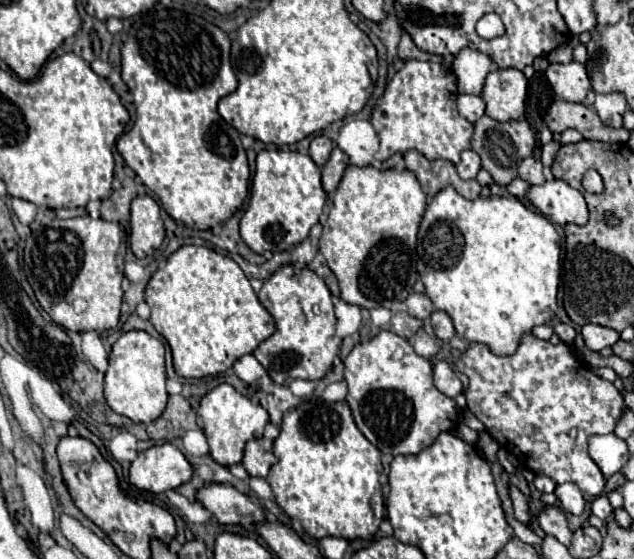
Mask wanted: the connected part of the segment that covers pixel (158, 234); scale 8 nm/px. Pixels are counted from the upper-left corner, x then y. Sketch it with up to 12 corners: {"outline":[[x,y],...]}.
{"outline":[[150,195],[132,201],[130,247],[136,257],[164,241],[160,207]]}

